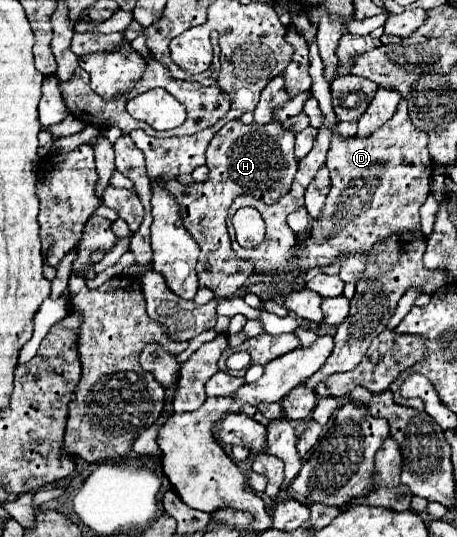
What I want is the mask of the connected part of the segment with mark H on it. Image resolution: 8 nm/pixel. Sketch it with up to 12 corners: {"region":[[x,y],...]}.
{"region":[[280,122],[224,124],[208,180],[164,188],[200,246],[214,300],[252,274],[230,246],[226,208],[240,194],[278,202],[298,168]]}

